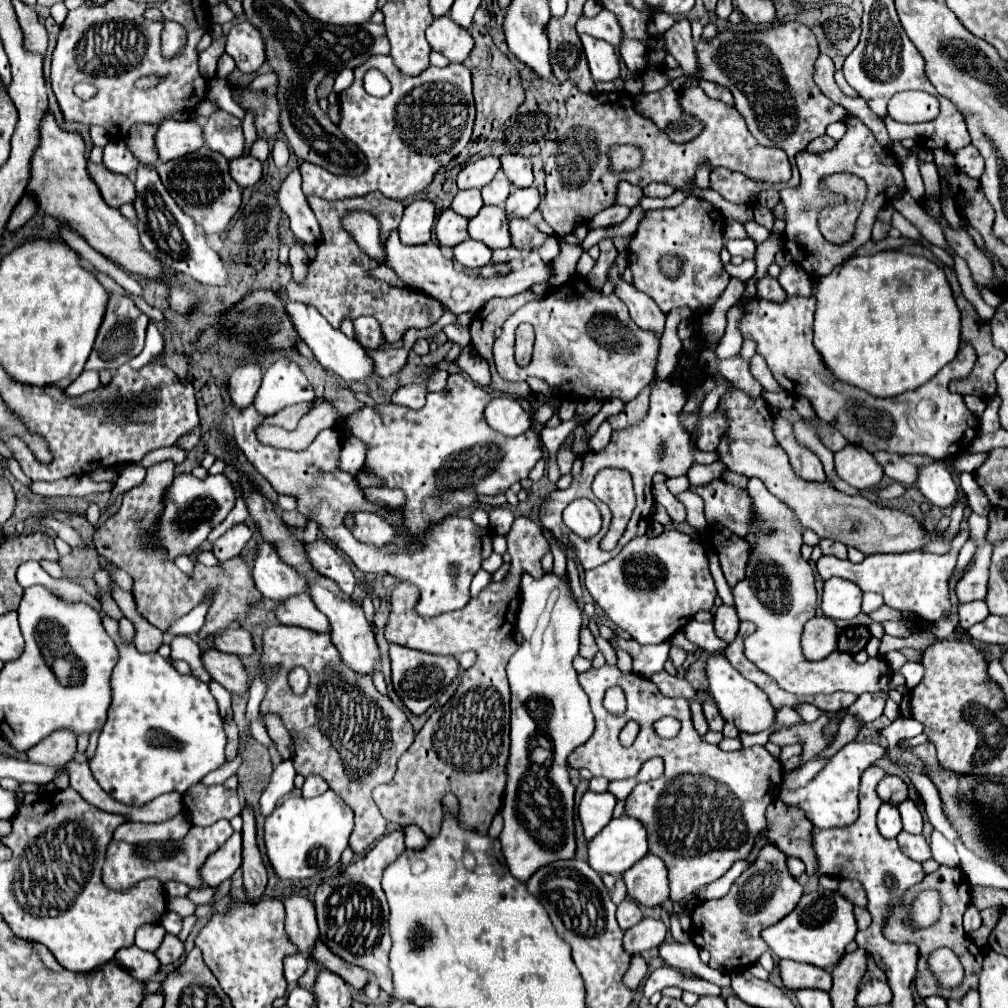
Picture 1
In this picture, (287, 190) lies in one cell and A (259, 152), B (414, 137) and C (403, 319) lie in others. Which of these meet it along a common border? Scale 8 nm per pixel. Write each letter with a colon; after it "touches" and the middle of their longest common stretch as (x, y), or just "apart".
A: apart
B: touches (301, 184)
C: touches (317, 220)

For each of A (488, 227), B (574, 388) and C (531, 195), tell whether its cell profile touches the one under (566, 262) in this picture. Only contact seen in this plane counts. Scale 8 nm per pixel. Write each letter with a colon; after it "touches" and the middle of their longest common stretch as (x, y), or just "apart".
A: apart
B: touches (564, 282)
C: apart

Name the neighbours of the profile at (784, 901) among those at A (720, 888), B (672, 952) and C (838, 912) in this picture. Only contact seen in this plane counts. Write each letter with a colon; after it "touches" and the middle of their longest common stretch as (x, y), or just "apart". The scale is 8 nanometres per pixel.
A: touches (729, 889)
B: touches (716, 968)
C: touches (775, 923)

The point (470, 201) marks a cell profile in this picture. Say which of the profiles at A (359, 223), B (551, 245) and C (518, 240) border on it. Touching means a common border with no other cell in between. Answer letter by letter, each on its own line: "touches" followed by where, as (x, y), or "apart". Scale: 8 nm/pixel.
A: apart
B: apart
C: apart

